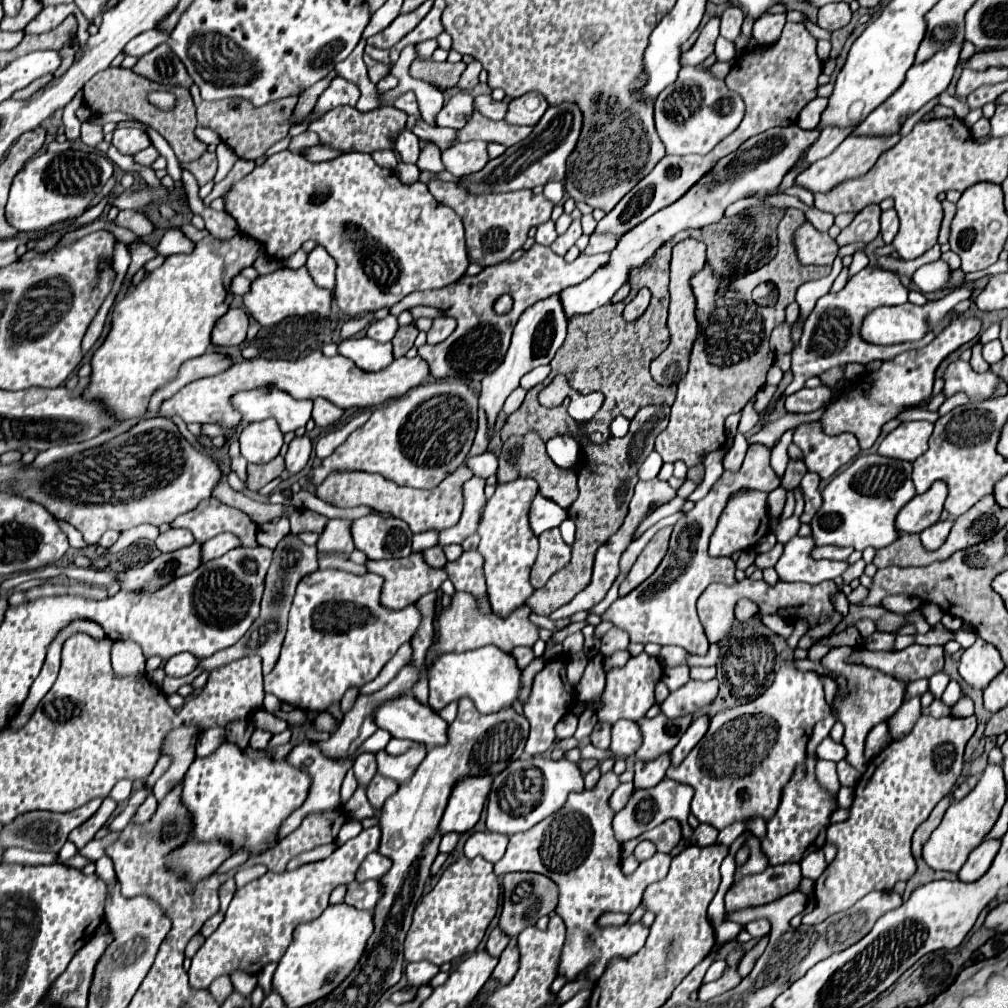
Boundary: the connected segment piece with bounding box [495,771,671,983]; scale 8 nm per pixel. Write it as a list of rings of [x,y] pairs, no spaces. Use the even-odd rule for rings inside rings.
[[[613,771],[603,773],[593,789],[571,793],[567,797],[567,803],[559,811],[555,811],[551,819],[543,819],[543,823],[537,823],[531,831],[513,835],[509,839],[507,853],[501,861],[495,863],[495,875],[533,871],[547,875],[559,885],[559,903],[555,913],[563,919],[567,927],[567,937],[559,957],[557,975],[563,975],[567,981],[575,981],[581,973],[585,973],[587,979],[595,983],[605,973],[611,959],[627,959],[645,945],[649,929],[641,921],[637,921],[637,925],[629,923],[621,927],[599,927],[597,919],[603,913],[611,911],[635,911],[647,885],[663,879],[671,863],[669,855],[655,853],[651,859],[639,865],[639,871],[631,875],[625,875],[621,871],[621,845],[613,837],[611,829],[615,811],[609,807],[609,797],[617,787],[619,777]],[[545,829],[547,855],[543,851]]]

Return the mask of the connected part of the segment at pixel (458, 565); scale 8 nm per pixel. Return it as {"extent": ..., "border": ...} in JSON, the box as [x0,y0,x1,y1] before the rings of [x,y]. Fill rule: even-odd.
{"extent":[445,551,491,611],"border":[[[475,551],[463,553],[459,561],[445,565],[447,575],[455,587],[455,591],[467,591],[479,599],[483,611],[491,611],[487,591],[485,591],[485,577],[483,577],[483,557]]]}

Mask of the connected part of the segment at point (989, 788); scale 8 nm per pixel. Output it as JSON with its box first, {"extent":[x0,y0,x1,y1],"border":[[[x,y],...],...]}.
{"extent":[923,763,1007,873],"border":[[[989,763],[987,769],[981,775],[979,783],[961,801],[955,801],[947,809],[941,825],[931,833],[929,841],[923,845],[923,859],[925,859],[925,863],[931,869],[957,873],[961,869],[961,865],[967,861],[969,853],[983,841],[983,837],[995,825],[995,819],[999,817],[999,811],[1001,811],[1001,807],[1005,803],[1003,801],[1005,791],[1007,791],[1007,785],[1005,785],[1005,779],[1003,779],[1001,765]]]}

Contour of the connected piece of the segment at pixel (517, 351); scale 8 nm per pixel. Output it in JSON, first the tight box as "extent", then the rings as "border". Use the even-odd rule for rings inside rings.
{"extent":[479,295,567,429],"border":[[[557,295],[535,303],[533,307],[529,307],[521,315],[519,323],[515,325],[515,333],[513,333],[513,339],[511,339],[511,345],[509,345],[509,351],[507,351],[503,363],[497,367],[497,371],[493,371],[491,375],[487,375],[481,381],[483,389],[481,389],[481,395],[479,395],[479,405],[483,405],[491,429],[493,429],[497,413],[501,411],[505,399],[509,397],[509,393],[515,387],[519,387],[519,379],[525,373],[529,373],[531,369],[551,363],[557,349],[563,345],[565,335],[567,335],[567,319],[565,319],[565,313],[563,313],[563,307],[561,307],[561,301],[559,301]]]}

